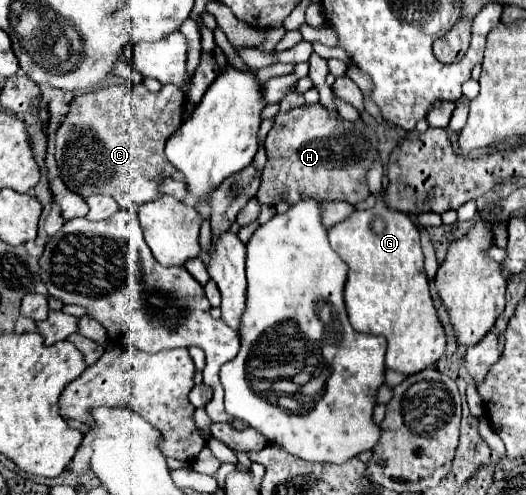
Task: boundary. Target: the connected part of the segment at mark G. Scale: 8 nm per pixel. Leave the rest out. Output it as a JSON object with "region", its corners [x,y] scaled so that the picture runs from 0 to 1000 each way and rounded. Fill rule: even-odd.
{"region":[[[719,410],[635,455],[624,483],[662,535],[654,612],[669,661],[734,681],[734,741],[745,749],[787,758],[825,737],[848,705],[848,681],[814,588],[798,467],[779,438]]]}

